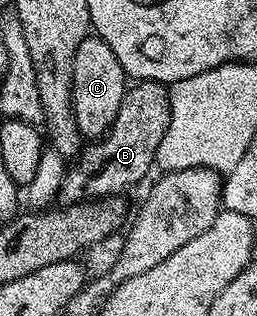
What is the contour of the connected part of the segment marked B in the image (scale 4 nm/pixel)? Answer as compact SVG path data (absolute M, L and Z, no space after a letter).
M140 80L132 83L128 87L127 93L123 96L121 110L117 110L117 118L107 135L88 143L77 157L77 162L75 163L79 164L72 163L68 167L67 176L63 180L62 203L64 205L78 204L86 201L88 197L102 198L126 193L126 188L133 187L150 168L152 170L153 165L156 163L155 155L158 154L158 147L170 125L171 93L168 85L158 84L155 80Z

